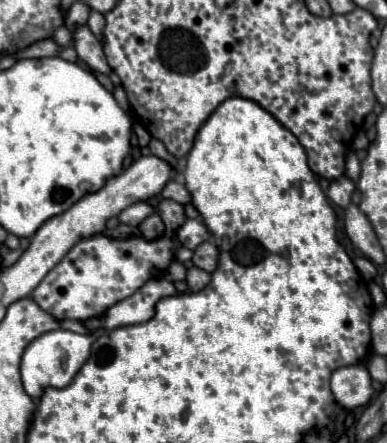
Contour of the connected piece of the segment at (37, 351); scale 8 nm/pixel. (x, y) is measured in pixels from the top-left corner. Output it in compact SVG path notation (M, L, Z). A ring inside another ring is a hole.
M57 329L57 331L43 333L35 341L31 341L21 359L21 377L23 377L23 387L25 387L27 395L31 399L41 399L41 395L45 393L47 387L57 387L57 389L67 387L73 381L73 377L77 375L77 371L83 367L83 363L89 359L93 341L102 334L102 329L85 333L85 335Z

